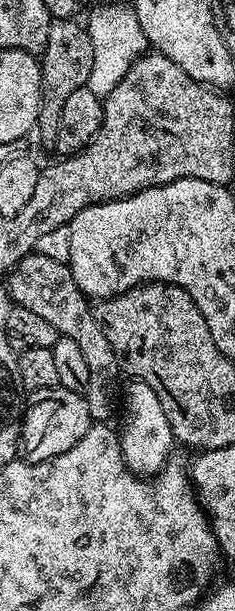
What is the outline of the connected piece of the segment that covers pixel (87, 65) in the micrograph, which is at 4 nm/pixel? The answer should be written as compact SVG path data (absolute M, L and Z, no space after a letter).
M57 19L50 29L48 43L39 56L40 76L42 77L42 97L38 109L38 121L35 130L48 141L58 137L58 120L62 118L62 105L66 105L70 93L74 89L82 89L88 85L90 69L94 69L94 45L90 41L87 30L79 27L79 22L70 19Z

